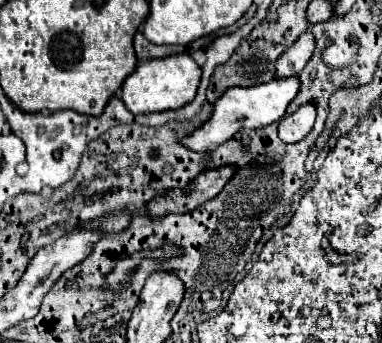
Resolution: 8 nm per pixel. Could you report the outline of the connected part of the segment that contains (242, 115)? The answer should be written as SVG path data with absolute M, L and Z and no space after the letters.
M294 76L294 78L274 78L268 84L260 84L260 86L252 86L252 88L230 88L214 104L212 118L206 124L202 124L192 136L186 136L182 140L182 144L188 146L190 150L206 152L212 146L218 146L218 144L230 140L242 128L268 126L268 124L272 124L272 122L276 122L276 120L280 120L284 116L288 104L296 98L298 90L300 90L298 76Z

